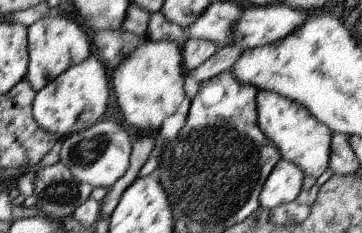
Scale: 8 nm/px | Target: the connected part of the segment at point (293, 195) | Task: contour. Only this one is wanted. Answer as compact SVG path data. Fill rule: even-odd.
M280 159L264 183L260 206L266 210L294 201L302 191L305 174L296 164Z

